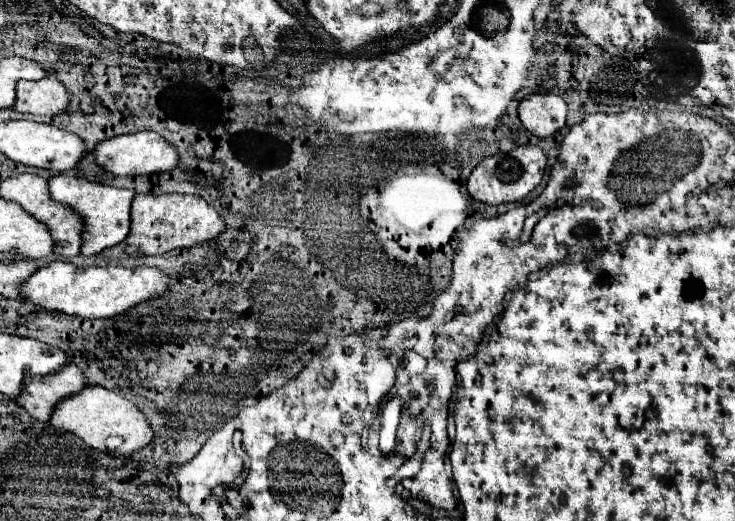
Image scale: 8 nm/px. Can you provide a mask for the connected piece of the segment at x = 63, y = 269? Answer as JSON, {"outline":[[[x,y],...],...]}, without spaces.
{"outline":[[[51,262],[39,268],[25,284],[23,294],[33,302],[47,310],[59,310],[71,316],[81,318],[111,318],[121,312],[131,310],[133,306],[161,296],[169,288],[171,278],[159,268],[137,266],[89,266],[79,268],[71,262]]]}

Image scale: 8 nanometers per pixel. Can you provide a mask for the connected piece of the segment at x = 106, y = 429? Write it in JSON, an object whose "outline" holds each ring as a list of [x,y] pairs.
{"outline":[[[91,386],[85,392],[79,392],[75,396],[65,398],[59,404],[59,408],[55,408],[55,412],[51,416],[51,424],[55,428],[63,428],[63,430],[73,432],[89,448],[95,448],[95,450],[103,450],[107,436],[119,434],[125,438],[125,444],[121,446],[121,450],[117,450],[117,454],[123,454],[123,456],[131,456],[133,452],[145,448],[155,436],[147,416],[131,400],[121,398],[117,392],[101,388],[101,386]]]}

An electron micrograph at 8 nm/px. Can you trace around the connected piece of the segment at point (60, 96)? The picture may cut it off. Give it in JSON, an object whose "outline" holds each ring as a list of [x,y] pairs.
{"outline":[[[47,76],[41,80],[19,80],[15,110],[35,116],[57,116],[67,110],[71,94],[55,78]]]}

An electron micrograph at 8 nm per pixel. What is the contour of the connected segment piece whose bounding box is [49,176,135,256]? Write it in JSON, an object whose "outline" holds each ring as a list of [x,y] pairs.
{"outline":[[[53,176],[49,180],[49,192],[55,202],[67,204],[75,208],[81,218],[85,220],[85,232],[83,232],[83,256],[95,256],[101,254],[107,248],[113,248],[127,238],[131,228],[131,200],[135,196],[135,190],[129,188],[115,188],[115,186],[103,186],[97,182],[89,182],[85,178],[73,178],[73,176]]]}

